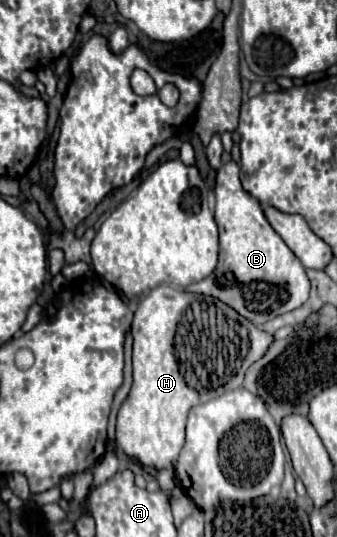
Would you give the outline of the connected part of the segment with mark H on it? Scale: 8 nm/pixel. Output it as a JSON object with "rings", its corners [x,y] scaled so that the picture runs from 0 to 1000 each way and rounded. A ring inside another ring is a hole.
{"rings":[[[463,533],[409,566],[392,600],[398,655],[392,655],[392,723],[362,749],[344,778],[344,827],[427,868],[481,875],[516,872],[516,860],[546,831],[546,793],[570,756],[629,745],[677,726],[718,719],[724,696],[748,674],[783,663],[801,644],[801,626],[718,592],[665,562],[570,547],[516,533]]]}

